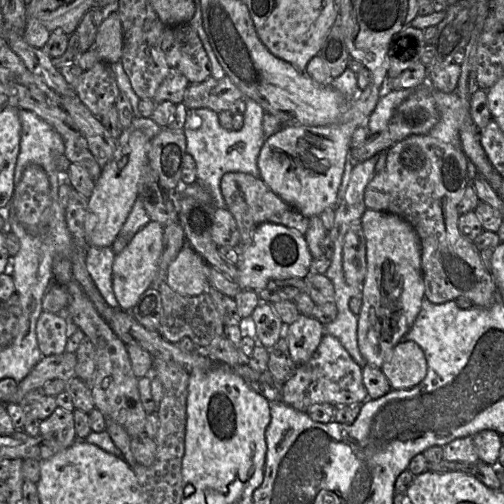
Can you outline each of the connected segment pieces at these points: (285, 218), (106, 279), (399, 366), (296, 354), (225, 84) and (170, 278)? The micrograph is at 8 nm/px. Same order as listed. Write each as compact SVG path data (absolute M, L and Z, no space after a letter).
M229 172L224 174L221 179L220 190L225 200L225 208L235 218L240 232L240 242L236 246L238 251L242 249L245 251L252 240L254 231L264 222L280 224L297 230L303 235L309 226L309 218L283 201L260 177L254 177L242 172Z
M86 243L85 263L90 277L108 305L120 309L112 282L116 256L111 247L96 247Z
M400 341L389 352L380 368L392 389L410 389L425 378L427 360L418 344Z
M300 315L284 329L289 355L297 364L308 362L319 346L324 334L323 325L312 316Z
M211 76L203 82L190 84L185 91L183 104L188 110L209 108L219 114L242 98L245 98L244 93L228 77L215 79Z
M185 245L169 265L166 281L177 294L198 296L211 288L208 264L193 248Z

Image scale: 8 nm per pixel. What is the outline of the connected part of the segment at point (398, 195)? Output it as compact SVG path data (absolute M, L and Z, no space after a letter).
M428 134L410 135L386 151L385 168L373 176L364 191L367 209L395 214L414 228L421 247L424 297L434 304L465 297L473 302L474 307L488 308L499 298L494 278L482 263L479 250L458 229L458 204L473 176L475 167L469 163L460 145L442 142Z

